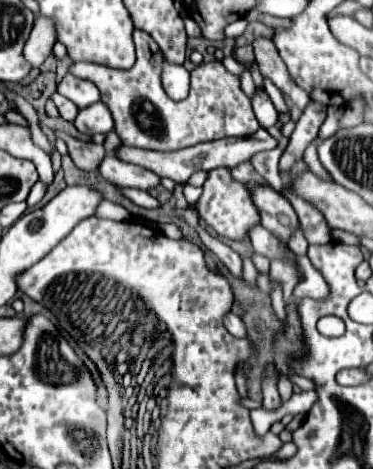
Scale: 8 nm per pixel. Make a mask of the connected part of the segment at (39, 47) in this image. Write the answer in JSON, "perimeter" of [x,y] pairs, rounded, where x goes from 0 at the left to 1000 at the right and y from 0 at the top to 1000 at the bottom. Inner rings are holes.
{"perimeter":[[[99,34],[94,55],[83,64],[83,77],[67,90],[67,107],[62,107],[62,119],[83,136],[83,145],[105,145],[121,132],[121,124],[142,107],[147,85],[153,85],[147,81],[147,60],[142,60],[137,43],[126,43],[115,34]]]}

